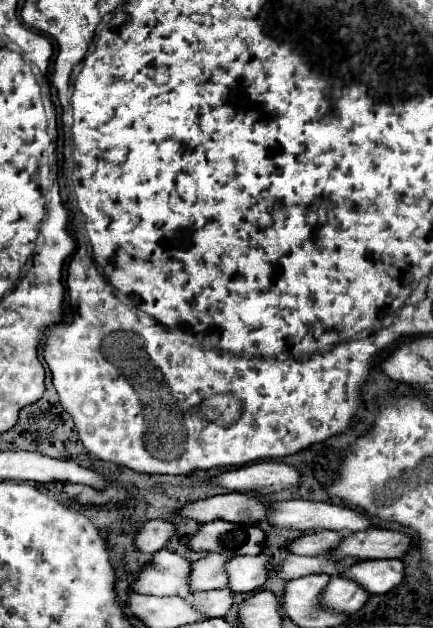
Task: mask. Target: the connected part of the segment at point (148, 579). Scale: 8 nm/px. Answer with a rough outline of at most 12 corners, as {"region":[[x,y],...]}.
{"region":[[154,553],[132,585],[144,595],[186,597],[190,561]]}

